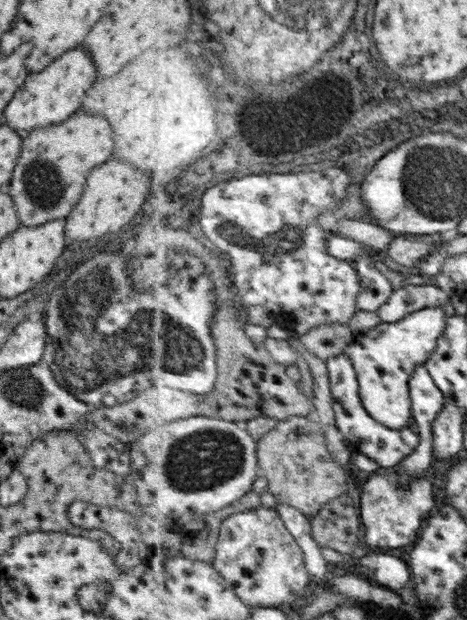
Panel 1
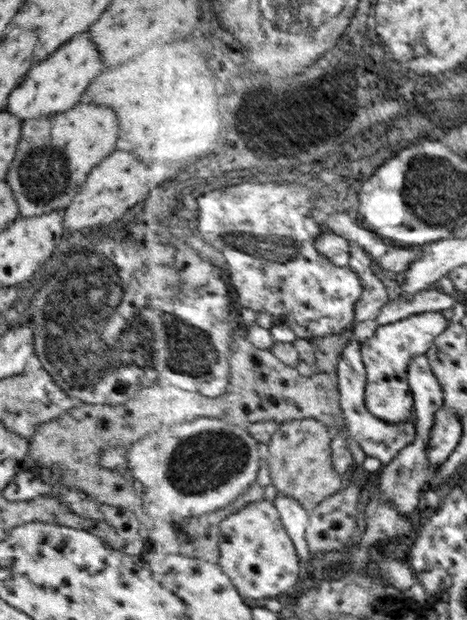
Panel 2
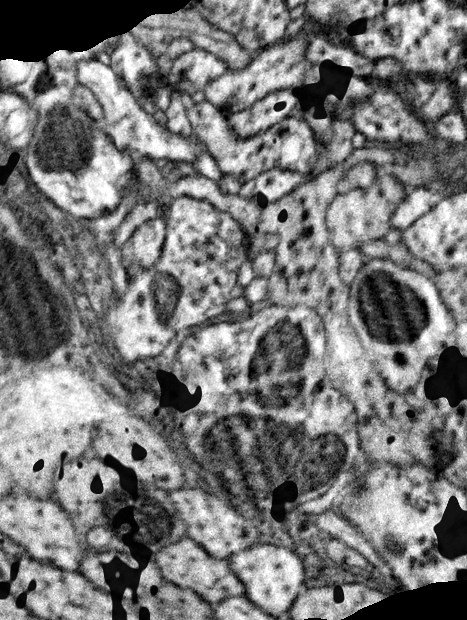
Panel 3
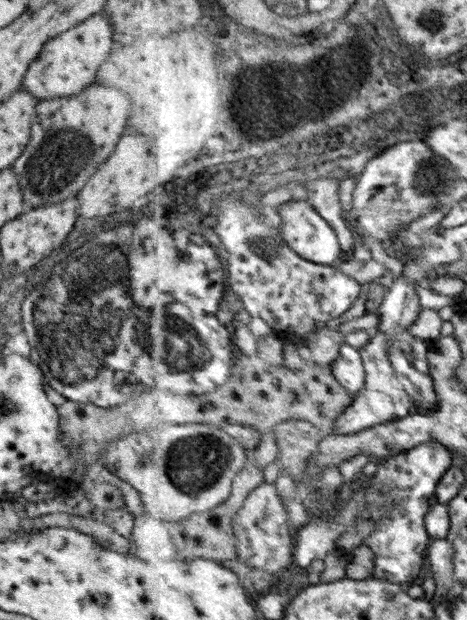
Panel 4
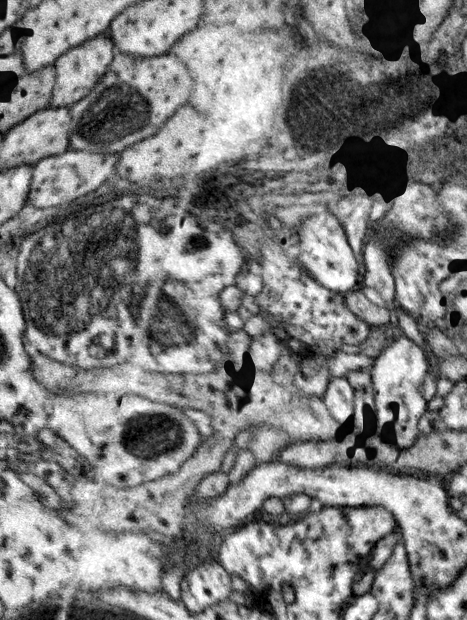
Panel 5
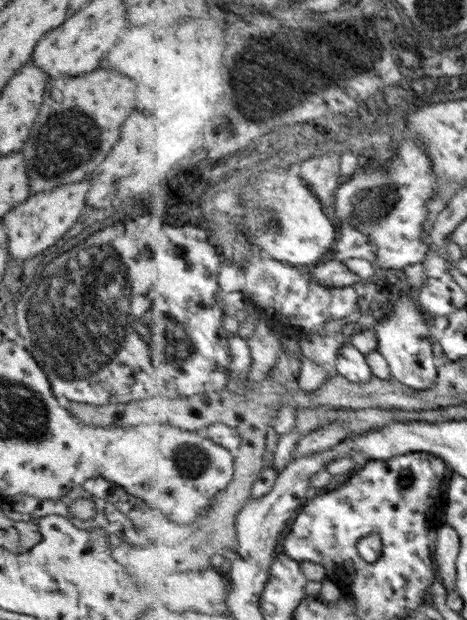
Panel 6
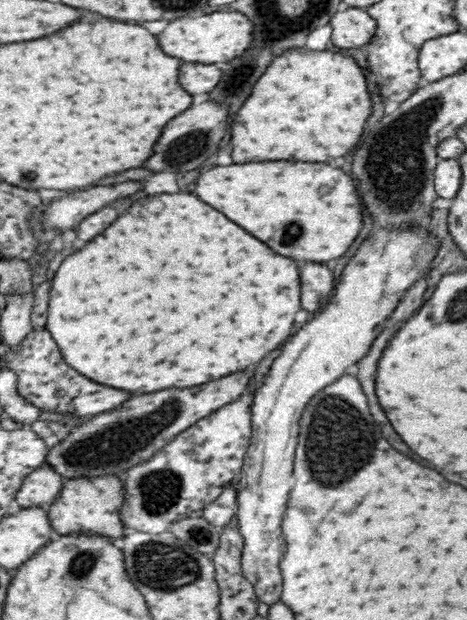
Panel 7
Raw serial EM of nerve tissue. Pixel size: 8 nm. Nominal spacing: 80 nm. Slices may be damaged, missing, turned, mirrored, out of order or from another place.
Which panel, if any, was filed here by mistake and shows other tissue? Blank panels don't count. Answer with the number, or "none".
7

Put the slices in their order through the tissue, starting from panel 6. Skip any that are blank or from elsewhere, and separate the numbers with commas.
6, 5, 4, 3, 2, 1

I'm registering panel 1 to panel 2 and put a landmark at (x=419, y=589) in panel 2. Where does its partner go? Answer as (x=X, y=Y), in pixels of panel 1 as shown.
(x=419, y=592)

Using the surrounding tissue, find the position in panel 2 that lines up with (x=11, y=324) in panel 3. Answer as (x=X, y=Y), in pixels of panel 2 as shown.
(x=271, y=97)

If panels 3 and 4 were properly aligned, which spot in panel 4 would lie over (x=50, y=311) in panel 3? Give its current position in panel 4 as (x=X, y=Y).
(x=274, y=131)

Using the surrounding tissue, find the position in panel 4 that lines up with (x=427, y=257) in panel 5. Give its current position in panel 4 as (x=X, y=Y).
(x=413, y=209)

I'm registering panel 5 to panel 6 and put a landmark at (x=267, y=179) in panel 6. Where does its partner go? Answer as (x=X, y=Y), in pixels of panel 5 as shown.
(x=309, y=200)

